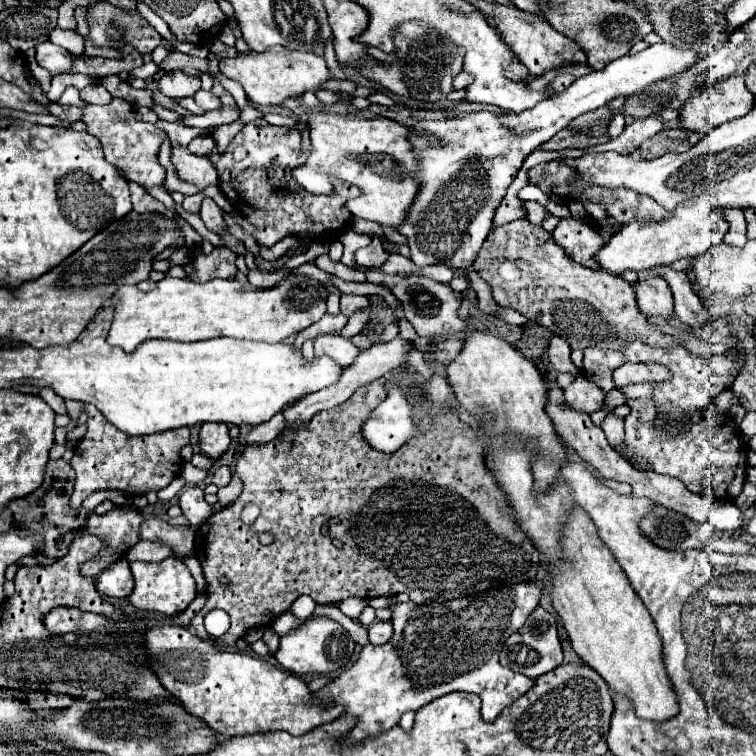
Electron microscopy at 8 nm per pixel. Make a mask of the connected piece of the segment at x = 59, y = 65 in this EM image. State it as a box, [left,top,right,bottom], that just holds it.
[35,42,73,74]

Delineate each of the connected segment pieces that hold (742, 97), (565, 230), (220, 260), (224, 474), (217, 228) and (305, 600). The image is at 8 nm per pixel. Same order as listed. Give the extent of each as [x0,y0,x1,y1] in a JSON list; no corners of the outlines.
[[679,76,755,134],[553,218,605,268],[189,246,239,282],[211,466,231,488],[199,198,223,232],[291,596,315,618]]

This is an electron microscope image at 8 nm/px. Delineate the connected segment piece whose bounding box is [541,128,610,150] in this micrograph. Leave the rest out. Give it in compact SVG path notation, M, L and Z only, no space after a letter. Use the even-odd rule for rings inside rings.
M565 128L561 132L557 132L551 140L547 140L545 144L541 144L543 150L561 150L561 148L587 148L587 146L595 146L604 144L609 141L608 135L601 136L581 136L577 130Z

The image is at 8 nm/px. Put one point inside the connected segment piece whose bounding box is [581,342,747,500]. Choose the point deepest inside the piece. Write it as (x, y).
(671, 425)

